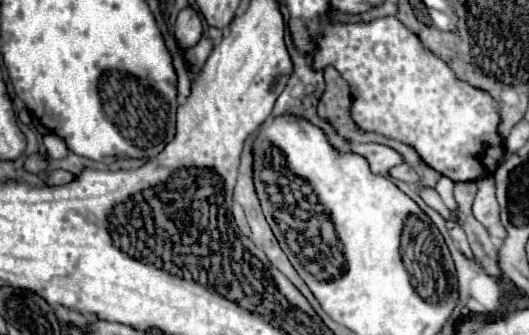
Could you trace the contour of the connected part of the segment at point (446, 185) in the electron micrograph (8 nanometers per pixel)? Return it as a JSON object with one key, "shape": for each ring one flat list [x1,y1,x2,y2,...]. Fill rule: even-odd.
{"shape":[[439,178,435,190,437,190,437,194,443,198,443,202,445,202,447,208,453,208,453,210,457,208,457,204,453,202,453,180,449,180,449,178]]}

